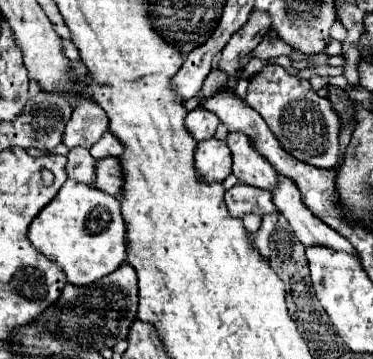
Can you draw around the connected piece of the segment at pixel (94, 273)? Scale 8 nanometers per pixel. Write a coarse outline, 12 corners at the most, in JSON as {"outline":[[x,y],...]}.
{"outline":[[66,180],[28,240],[72,286],[126,260],[120,200]]}

